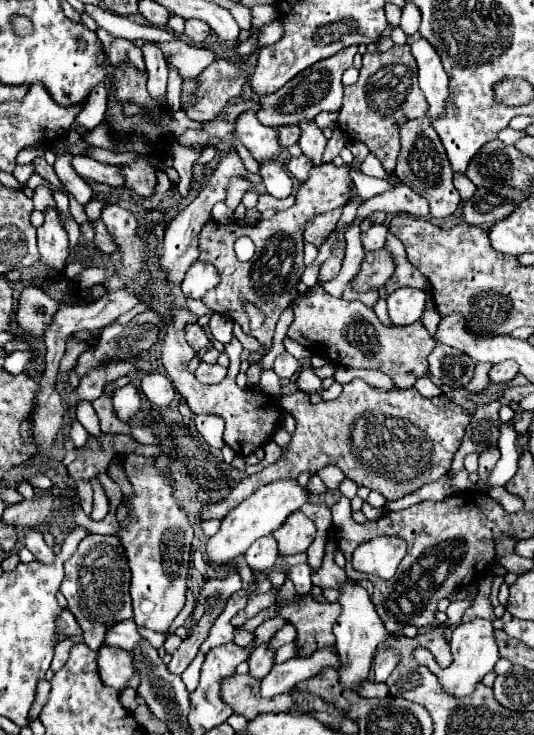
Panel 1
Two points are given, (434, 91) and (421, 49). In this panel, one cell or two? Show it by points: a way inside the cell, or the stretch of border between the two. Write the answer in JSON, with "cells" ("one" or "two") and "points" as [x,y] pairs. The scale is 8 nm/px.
{"cells":"one","points":[[428,72]]}

